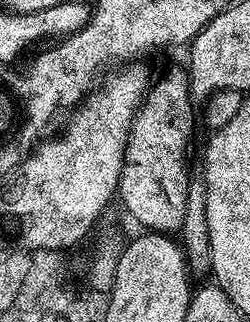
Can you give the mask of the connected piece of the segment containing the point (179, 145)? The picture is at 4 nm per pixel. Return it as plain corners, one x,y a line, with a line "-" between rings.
186,66
171,67
163,79
154,80
131,126
123,172
119,178
118,198
127,211
151,233
178,233
185,221
185,201
189,186
187,146
191,130
197,127
197,107
191,104
193,92

